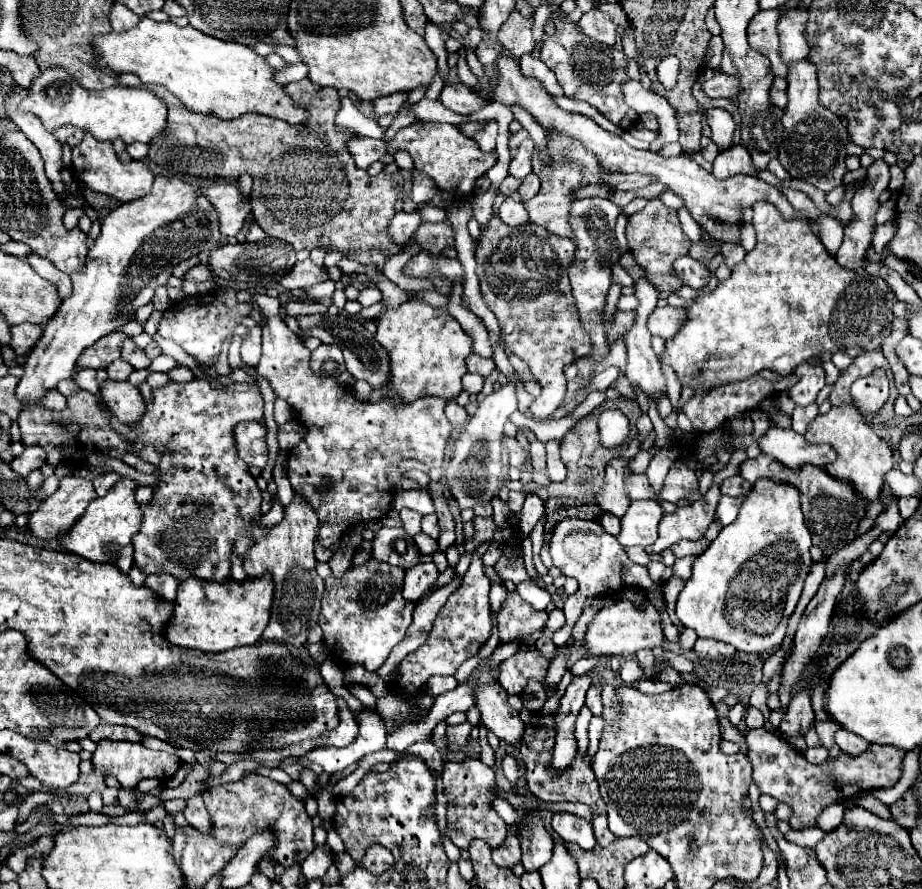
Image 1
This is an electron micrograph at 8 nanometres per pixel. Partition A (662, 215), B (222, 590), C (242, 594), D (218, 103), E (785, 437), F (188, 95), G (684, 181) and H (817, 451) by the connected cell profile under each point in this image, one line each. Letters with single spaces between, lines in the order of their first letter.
A
B C
D F
E H
G

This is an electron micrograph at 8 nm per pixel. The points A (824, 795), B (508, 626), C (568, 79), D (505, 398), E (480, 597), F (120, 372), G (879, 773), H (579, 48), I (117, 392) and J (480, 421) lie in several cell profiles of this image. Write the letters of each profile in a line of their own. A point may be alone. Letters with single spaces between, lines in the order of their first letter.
A G
B
C H
D J
E
F
I

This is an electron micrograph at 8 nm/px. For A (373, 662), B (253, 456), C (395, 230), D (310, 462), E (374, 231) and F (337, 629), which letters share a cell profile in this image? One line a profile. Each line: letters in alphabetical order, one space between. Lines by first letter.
A F
B
C
D
E

